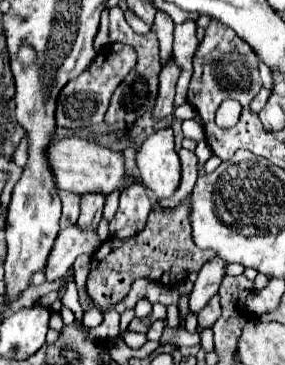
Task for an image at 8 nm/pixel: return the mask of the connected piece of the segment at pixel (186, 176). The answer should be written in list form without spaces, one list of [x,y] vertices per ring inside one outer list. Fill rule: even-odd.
[[[181,149],[179,159],[181,159],[181,183],[169,199],[159,199],[157,201],[157,207],[161,207],[161,209],[179,207],[179,203],[183,203],[183,199],[191,193],[191,189],[197,181],[197,157],[195,157],[195,153],[191,153],[187,149]]]

